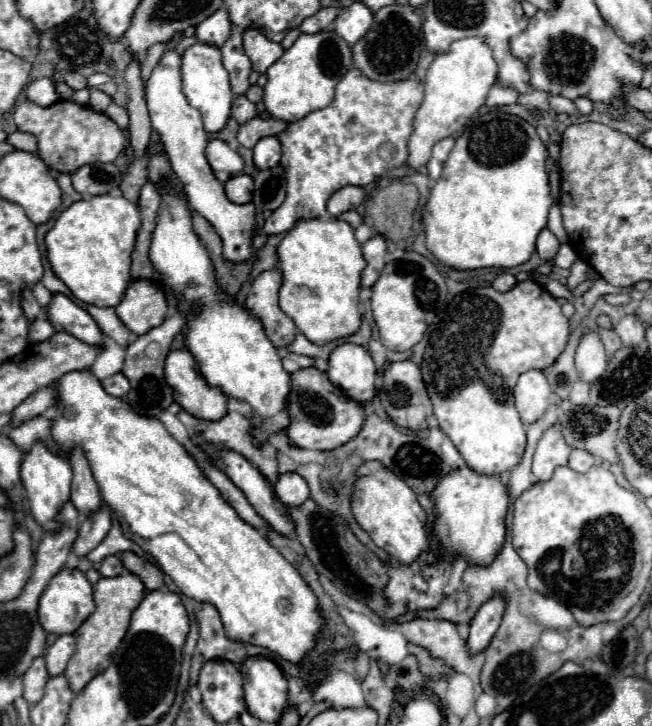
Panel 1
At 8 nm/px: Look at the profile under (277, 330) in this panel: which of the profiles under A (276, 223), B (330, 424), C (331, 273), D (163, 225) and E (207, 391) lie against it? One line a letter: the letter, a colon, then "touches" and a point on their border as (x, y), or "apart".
A: apart
B: apart
C: touches (279, 303)
D: touches (261, 326)
E: apart

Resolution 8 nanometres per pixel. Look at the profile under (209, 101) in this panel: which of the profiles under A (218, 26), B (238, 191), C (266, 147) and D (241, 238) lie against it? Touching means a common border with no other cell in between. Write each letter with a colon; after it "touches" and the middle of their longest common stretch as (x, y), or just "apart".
A: touches (210, 44)
B: apart
C: apart
D: touches (190, 104)

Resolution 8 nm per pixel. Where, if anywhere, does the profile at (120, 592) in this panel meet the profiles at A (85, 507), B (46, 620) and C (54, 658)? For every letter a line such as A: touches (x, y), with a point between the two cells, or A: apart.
A: apart
B: touches (91, 613)
C: touches (72, 654)

